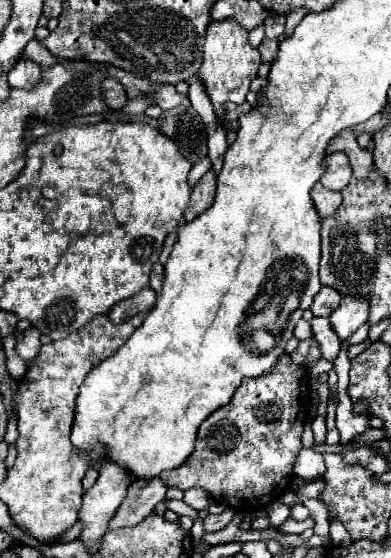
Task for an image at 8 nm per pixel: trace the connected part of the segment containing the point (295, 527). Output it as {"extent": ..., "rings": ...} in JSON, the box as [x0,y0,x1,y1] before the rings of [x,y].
{"extent":[280,518,314,534],"rings":[[[288,518],[280,528],[282,528],[284,532],[288,532],[288,534],[302,534],[302,532],[308,530],[308,528],[314,528],[314,520],[312,520],[312,518],[306,518],[304,522],[296,522],[296,520]]]}

